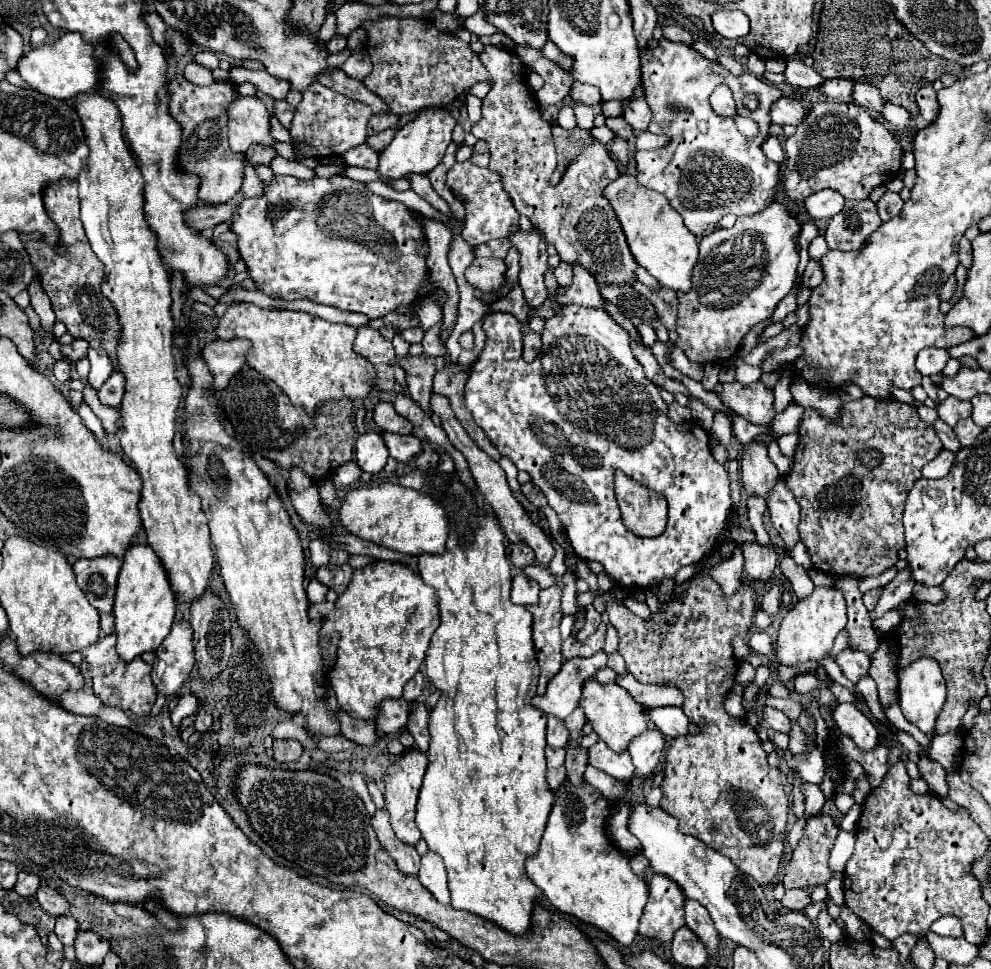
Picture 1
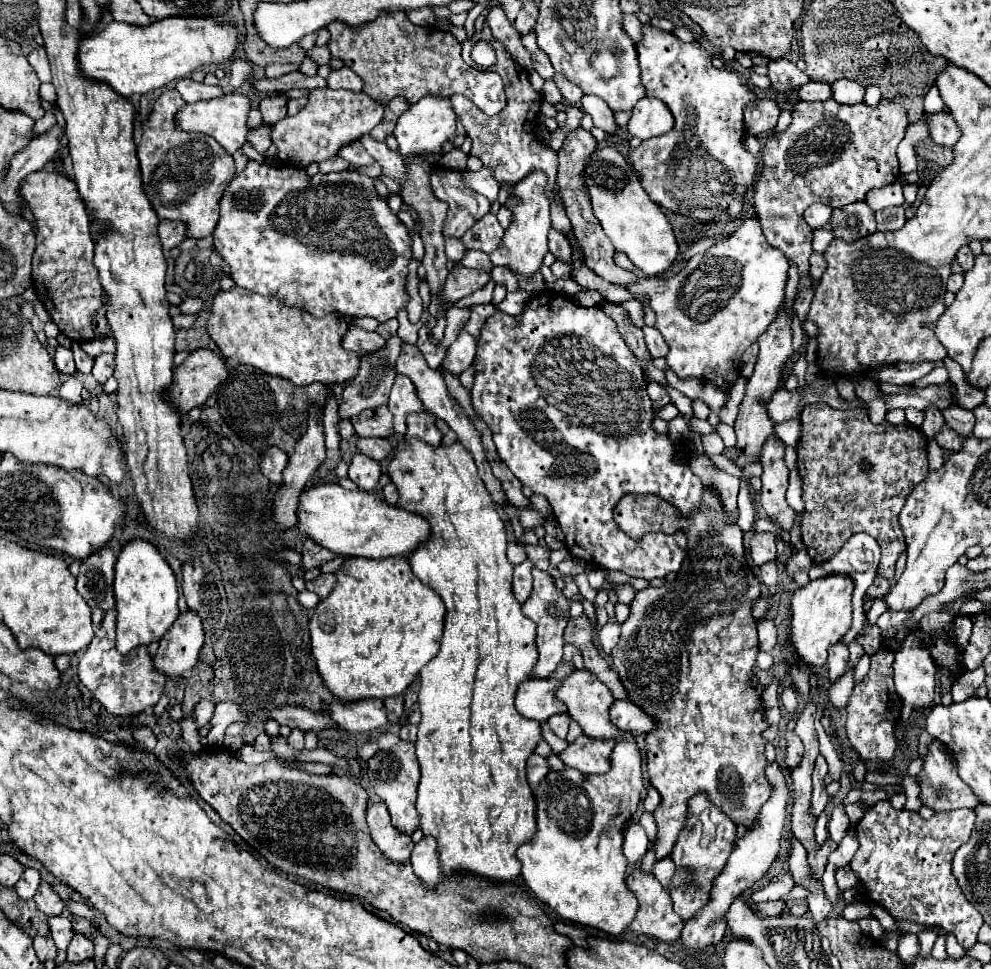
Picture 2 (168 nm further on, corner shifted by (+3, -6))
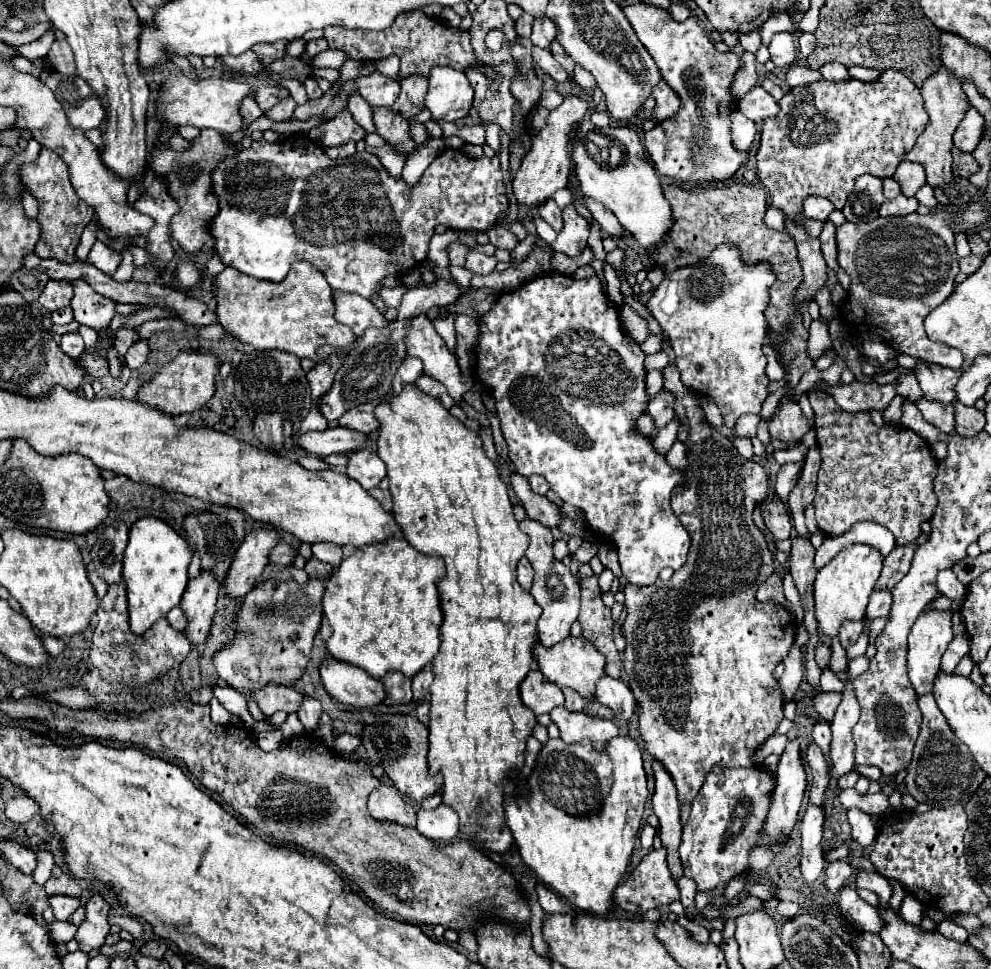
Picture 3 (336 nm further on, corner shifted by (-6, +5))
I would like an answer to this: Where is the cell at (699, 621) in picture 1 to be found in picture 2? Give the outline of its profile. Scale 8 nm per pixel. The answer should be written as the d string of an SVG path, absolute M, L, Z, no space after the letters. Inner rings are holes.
M705 489L705 509L701 509L701 513L695 513L693 517L685 519L685 517L677 517L677 509L673 509L673 505L669 505L667 501L663 501L661 497L653 497L653 495L623 495L615 507L615 523L619 525L619 529L623 529L629 537L633 539L641 539L647 533L653 531L661 531L661 533L675 533L677 529L685 529L687 537L689 537L689 557L685 559L683 569L677 573L675 581L667 581L661 587L647 587L643 591L637 591L635 599L631 601L631 615L627 617L625 623L621 623L621 639L619 643L613 647L611 651L611 661L615 671L619 673L629 697L633 699L633 703L637 703L641 709L645 709L651 717L657 717L659 727L653 733L647 733L645 737L645 749L647 749L647 771L649 771L649 779L651 785L659 791L661 795L661 803L655 809L655 823L657 823L657 843L655 843L655 853L659 857L667 857L681 833L681 829L685 827L685 817L689 811L689 799L695 797L697 793L705 793L707 799L717 805L719 809L723 809L727 813L727 817L731 817L731 821L735 821L735 825L743 825L747 831L751 827L755 827L757 819L759 819L759 809L763 807L763 803L767 801L767 797L773 793L773 785L767 781L765 777L765 765L767 759L763 755L763 745L765 741L761 739L761 731L767 729L765 721L763 721L763 701L757 695L757 691L749 685L749 677L753 675L753 667L757 661L757 651L759 651L759 643L757 643L757 619L751 615L751 607L753 601L759 599L761 595L761 583L753 577L751 567L745 561L745 547L743 547L743 533L737 525L725 525L723 523L723 509L721 503L717 499L715 493Z

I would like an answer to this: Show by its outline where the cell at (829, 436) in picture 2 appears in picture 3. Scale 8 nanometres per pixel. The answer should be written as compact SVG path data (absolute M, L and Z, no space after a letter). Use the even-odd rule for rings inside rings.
M816 390L808 396L814 408L814 428L816 440L822 454L822 466L818 472L818 488L814 498L816 508L816 522L824 534L840 536L848 532L860 520L874 520L886 526L894 536L896 542L914 542L920 536L920 524L930 520L938 498L934 494L934 478L938 474L938 464L930 452L928 442L924 442L918 434L904 426L884 424L882 428L874 426L870 414L850 414L840 408L830 410L830 394L822 394Z

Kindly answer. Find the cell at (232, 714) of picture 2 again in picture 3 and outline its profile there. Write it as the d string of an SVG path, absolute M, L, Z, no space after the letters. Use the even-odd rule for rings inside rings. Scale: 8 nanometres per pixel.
M266 686L266 690L260 690L258 694L254 694L252 698L254 702L258 702L260 710L264 712L264 716L272 716L274 712L296 712L298 706L302 704L302 694L298 694L294 688L288 686Z

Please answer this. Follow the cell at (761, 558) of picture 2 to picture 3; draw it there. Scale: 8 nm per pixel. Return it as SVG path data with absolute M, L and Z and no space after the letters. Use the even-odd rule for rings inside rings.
M762 500L758 504L760 508L760 516L764 520L764 524L772 530L776 540L784 540L790 538L792 532L792 522L790 522L790 514L784 502L780 500Z

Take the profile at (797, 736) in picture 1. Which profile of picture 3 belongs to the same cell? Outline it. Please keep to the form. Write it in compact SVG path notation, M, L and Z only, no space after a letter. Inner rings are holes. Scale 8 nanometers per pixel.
M836 860L836 862L828 862L826 864L826 890L832 894L838 894L840 888L848 882L848 878L852 876L855 867L844 860Z

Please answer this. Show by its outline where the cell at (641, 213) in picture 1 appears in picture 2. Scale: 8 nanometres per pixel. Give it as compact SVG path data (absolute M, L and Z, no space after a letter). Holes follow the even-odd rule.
M605 147L601 151L597 149L587 161L585 173L593 213L599 219L605 235L611 239L615 251L625 253L645 275L661 275L671 269L681 253L679 241L661 207L653 203L641 187L629 161L613 147Z

